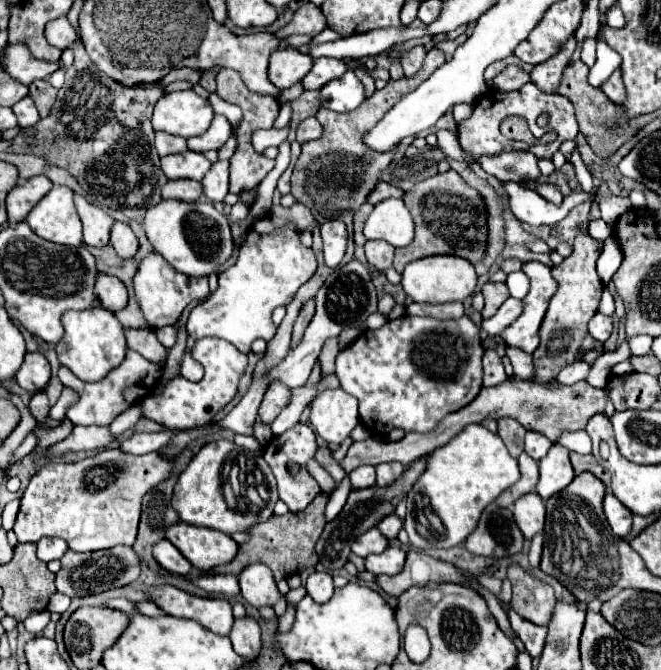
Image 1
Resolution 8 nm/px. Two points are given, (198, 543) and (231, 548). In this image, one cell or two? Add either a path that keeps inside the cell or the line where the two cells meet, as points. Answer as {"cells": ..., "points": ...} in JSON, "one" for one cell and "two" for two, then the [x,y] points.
{"cells":"one","points":[[212,552]]}

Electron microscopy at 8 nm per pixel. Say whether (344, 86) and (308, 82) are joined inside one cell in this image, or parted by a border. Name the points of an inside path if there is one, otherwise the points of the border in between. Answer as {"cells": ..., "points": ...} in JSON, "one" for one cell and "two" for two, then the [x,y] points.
{"cells":"two","points":[[320,90],[327,83],[329,83],[329,81],[342,77],[349,70]]}

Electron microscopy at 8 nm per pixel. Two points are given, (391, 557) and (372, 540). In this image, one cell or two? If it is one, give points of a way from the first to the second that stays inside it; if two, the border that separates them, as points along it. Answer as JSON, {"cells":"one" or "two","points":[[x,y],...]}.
{"cells":"two","points":[[365,558],[372,554],[382,553],[383,551],[385,551],[385,549],[387,549],[387,547],[390,547],[391,543]]}

